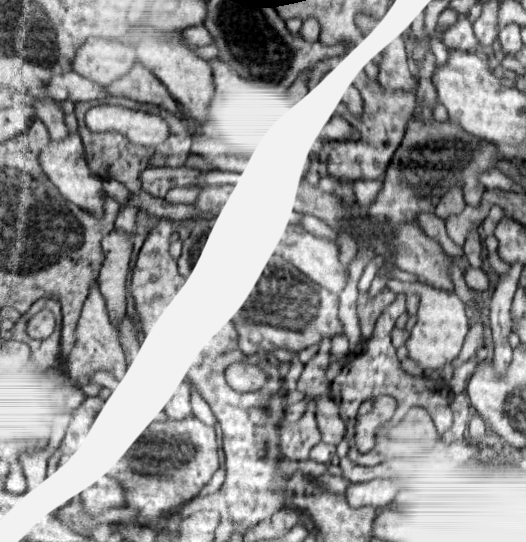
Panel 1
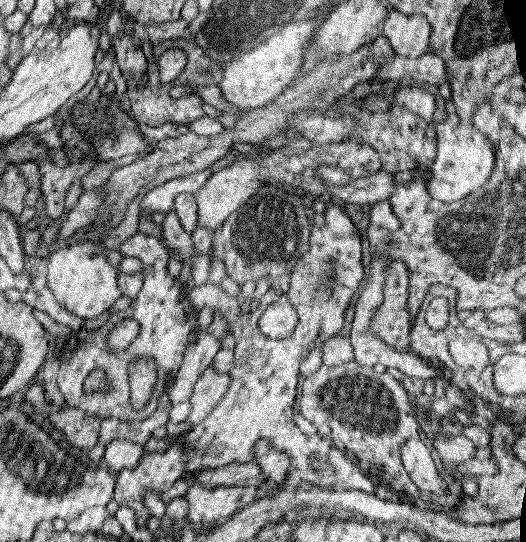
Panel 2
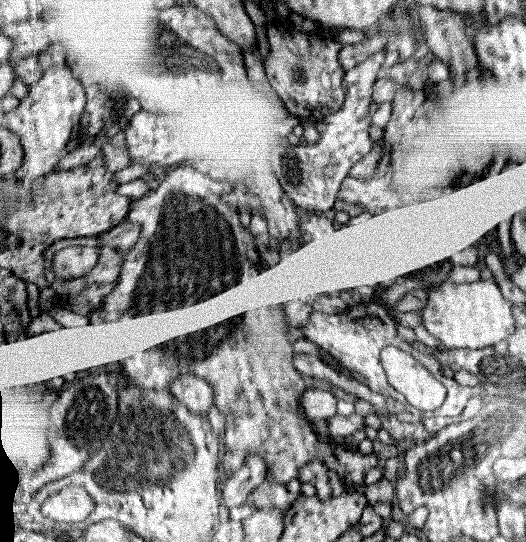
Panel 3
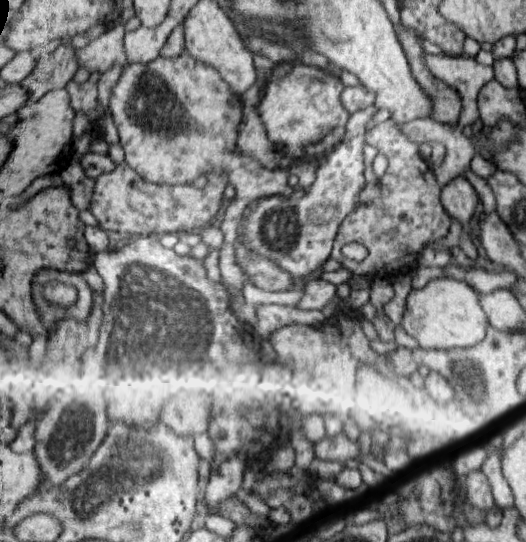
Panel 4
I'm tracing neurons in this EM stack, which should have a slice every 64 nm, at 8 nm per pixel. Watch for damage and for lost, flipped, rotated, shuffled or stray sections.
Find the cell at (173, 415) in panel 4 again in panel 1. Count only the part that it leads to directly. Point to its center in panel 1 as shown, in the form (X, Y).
(178, 406)

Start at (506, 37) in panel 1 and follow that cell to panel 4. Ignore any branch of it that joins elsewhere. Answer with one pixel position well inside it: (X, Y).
(505, 71)

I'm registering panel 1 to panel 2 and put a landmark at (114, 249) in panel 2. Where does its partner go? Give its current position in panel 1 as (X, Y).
(415, 305)

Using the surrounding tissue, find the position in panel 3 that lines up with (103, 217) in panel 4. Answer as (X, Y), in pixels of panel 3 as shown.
(134, 166)

